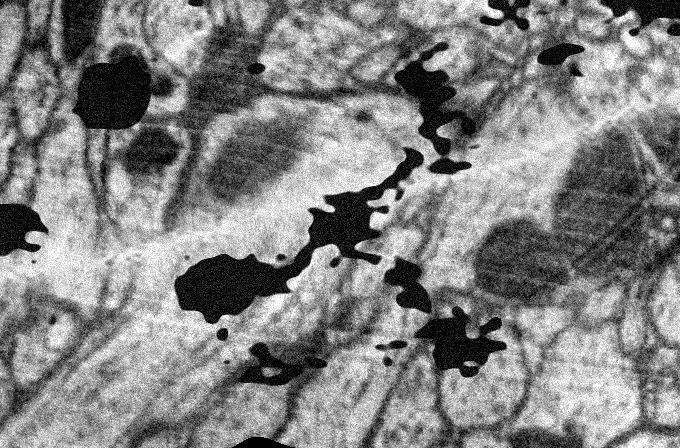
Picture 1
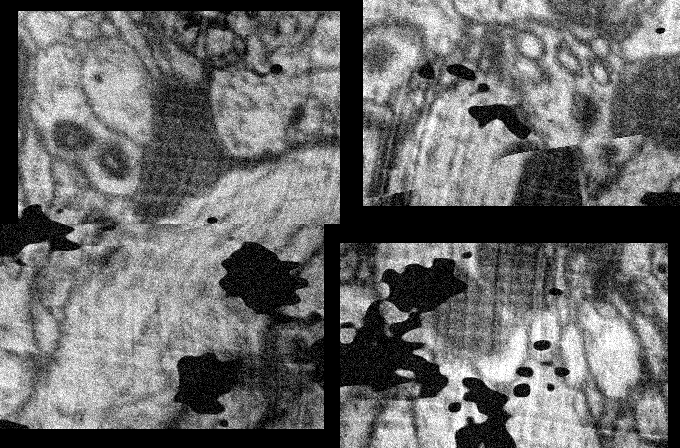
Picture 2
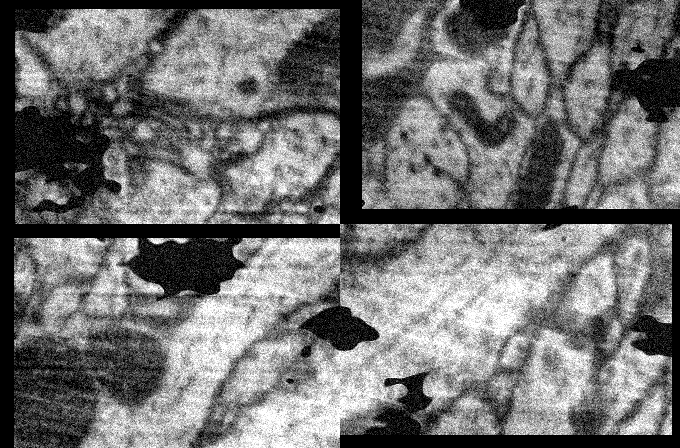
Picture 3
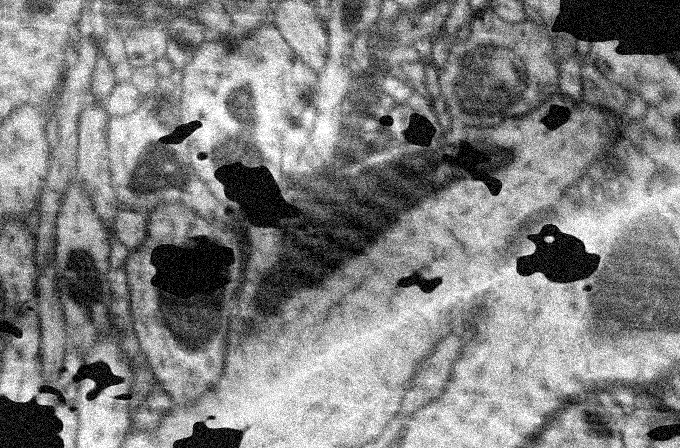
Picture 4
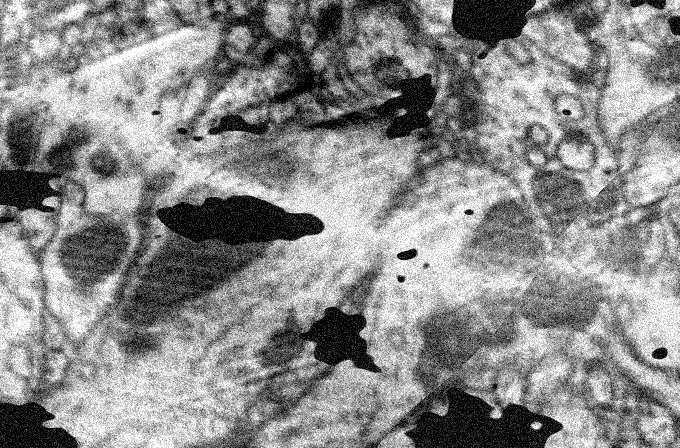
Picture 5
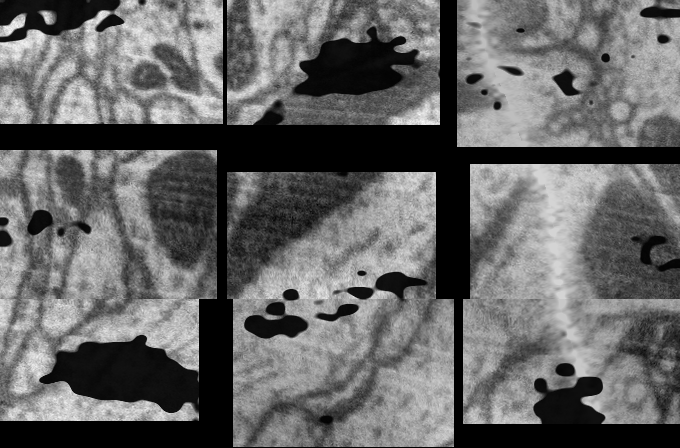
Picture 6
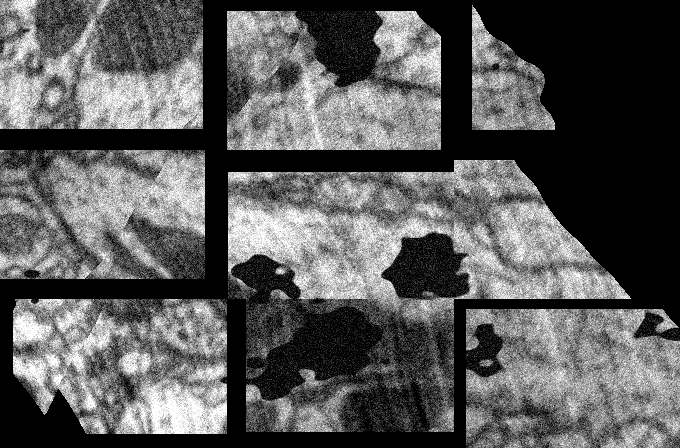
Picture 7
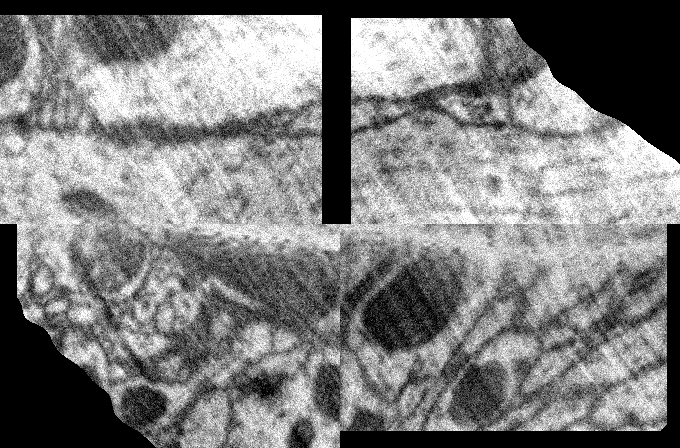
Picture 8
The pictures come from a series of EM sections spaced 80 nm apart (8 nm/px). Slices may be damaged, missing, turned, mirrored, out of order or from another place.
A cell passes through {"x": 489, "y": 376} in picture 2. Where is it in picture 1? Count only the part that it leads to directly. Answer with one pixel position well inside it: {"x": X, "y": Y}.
{"x": 538, "y": 324}

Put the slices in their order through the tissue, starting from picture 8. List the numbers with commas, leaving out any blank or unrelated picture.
8, 4, 6, 7, 5, 3, 1, 2

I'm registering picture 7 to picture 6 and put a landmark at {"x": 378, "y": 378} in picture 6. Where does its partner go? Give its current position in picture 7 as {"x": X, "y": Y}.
{"x": 431, "y": 192}

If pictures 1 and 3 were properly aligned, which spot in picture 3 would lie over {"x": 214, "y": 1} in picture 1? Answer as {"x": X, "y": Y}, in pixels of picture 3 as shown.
{"x": 383, "y": 185}

